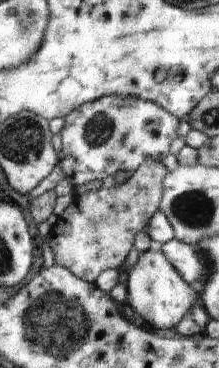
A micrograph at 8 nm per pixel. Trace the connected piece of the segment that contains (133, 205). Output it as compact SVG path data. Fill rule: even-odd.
M151 158L122 185L110 189L102 187L76 196L49 234L56 264L70 268L79 278L90 283L97 283L107 269L123 269L129 254L136 248L138 234L149 228L160 211L164 178L169 173L163 162Z

